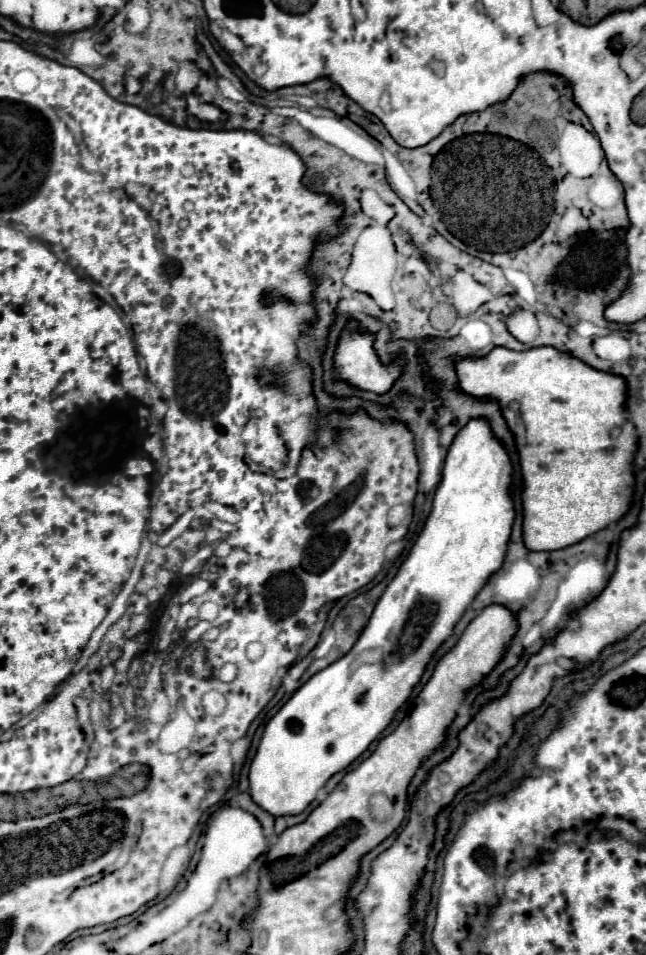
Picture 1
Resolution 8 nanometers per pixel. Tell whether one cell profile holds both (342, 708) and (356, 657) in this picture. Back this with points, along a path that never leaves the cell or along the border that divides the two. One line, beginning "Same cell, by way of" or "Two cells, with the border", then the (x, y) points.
Same cell, by way of (334, 701), (343, 664)

